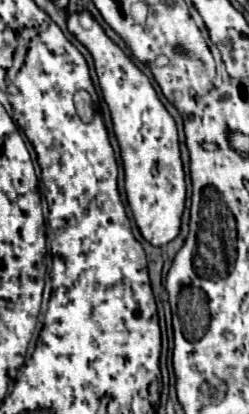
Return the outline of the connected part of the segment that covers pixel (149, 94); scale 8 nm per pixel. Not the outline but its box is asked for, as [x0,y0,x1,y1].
[70,20,186,246]

